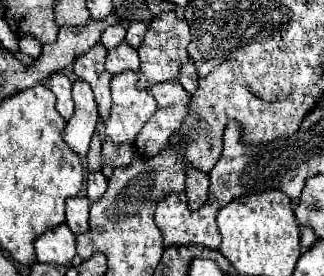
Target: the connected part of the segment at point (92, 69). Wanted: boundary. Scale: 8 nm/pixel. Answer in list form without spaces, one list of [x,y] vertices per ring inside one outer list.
[[[96,44],[86,54],[78,56],[74,62],[74,78],[90,84],[98,106],[98,116],[102,122],[108,120],[110,78],[112,78],[104,68],[104,60],[106,60],[106,48],[102,48],[102,44]]]

